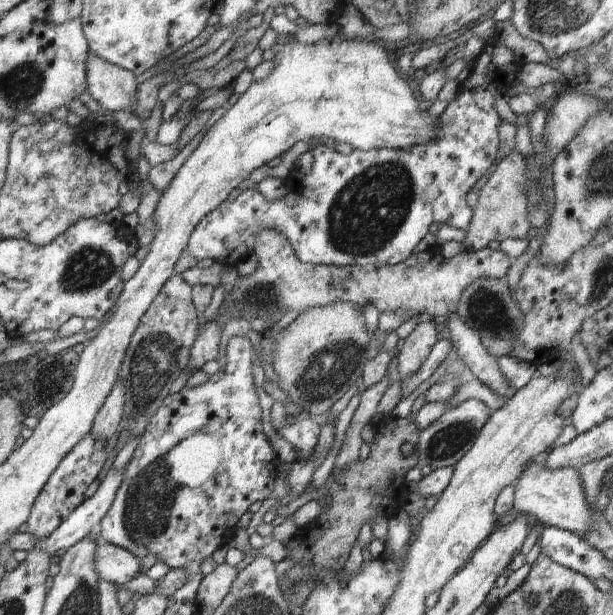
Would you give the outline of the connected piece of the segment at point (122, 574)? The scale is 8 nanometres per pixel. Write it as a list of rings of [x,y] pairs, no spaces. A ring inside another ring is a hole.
[[[100,541],[94,552],[94,568],[100,580],[121,586],[145,571],[138,556],[114,544]]]

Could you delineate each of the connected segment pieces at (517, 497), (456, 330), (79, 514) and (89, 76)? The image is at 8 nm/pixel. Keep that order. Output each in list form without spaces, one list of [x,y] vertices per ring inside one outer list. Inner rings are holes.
[[[546,450],[542,454],[536,454],[528,466],[522,470],[522,474],[516,480],[514,488],[513,508],[520,515],[527,516],[533,522],[543,523],[547,527],[560,528],[576,534],[584,534],[590,531],[590,508],[582,490],[582,482],[578,471],[571,467],[558,468],[550,470],[546,466],[548,453]]]
[[[449,314],[446,322],[458,350],[458,359],[469,369],[473,377],[488,386],[496,396],[502,396],[508,401],[517,392],[502,378],[502,372],[497,359],[490,356],[478,335],[470,326],[466,326],[457,314]]]
[[[125,468],[123,470],[115,470],[112,469],[106,474],[106,478],[102,480],[100,486],[98,486],[98,490],[94,492],[94,496],[88,498],[88,500],[84,500],[76,510],[72,511],[71,514],[50,534],[50,536],[46,536],[44,540],[38,540],[38,542],[34,542],[34,538],[30,536],[30,534],[14,534],[14,538],[11,538],[8,542],[8,546],[10,546],[10,550],[14,551],[23,551],[30,552],[30,550],[44,550],[46,554],[53,556],[56,555],[58,550],[68,550],[74,546],[74,544],[80,542],[80,540],[84,540],[93,530],[95,530],[102,518],[106,516],[108,510],[110,510],[110,506],[112,506],[116,492],[122,484],[122,476],[124,476]]]
[[[90,51],[90,58],[86,60],[86,81],[88,94],[96,100],[101,110],[112,114],[118,111],[129,115],[139,113],[138,85],[132,72],[113,66]]]

